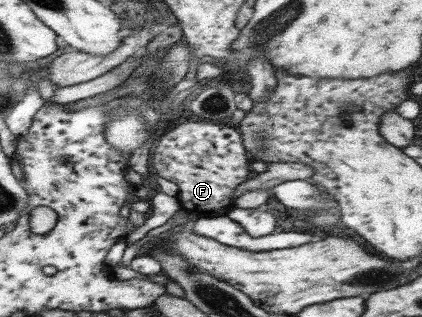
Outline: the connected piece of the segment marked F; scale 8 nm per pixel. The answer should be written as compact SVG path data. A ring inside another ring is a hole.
M184 121L160 136L154 146L151 166L160 178L178 187L175 198L185 212L198 216L226 214L232 205L230 196L237 184L252 175L250 157L245 152L241 136L232 127L215 121Z

